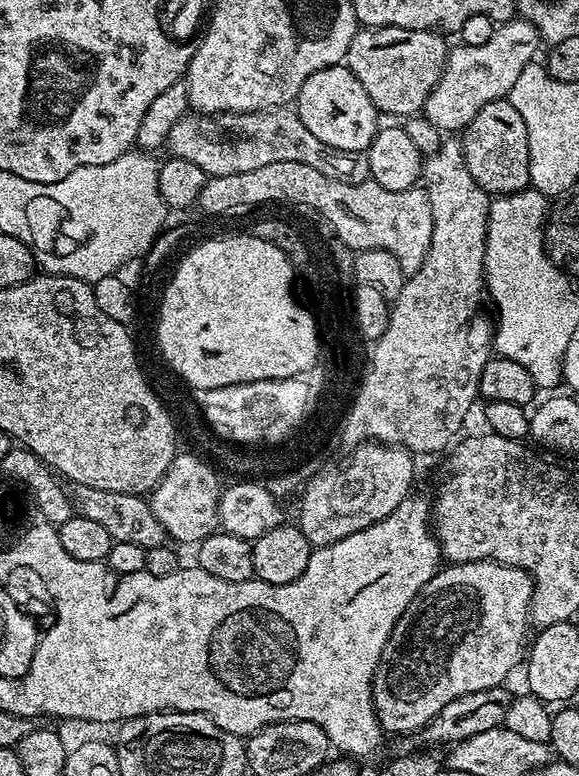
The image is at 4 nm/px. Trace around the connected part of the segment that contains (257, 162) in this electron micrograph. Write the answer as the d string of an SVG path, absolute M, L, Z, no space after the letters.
M287 107L268 108L265 112L221 112L183 116L170 130L166 148L173 157L200 166L208 178L258 170L262 166L270 166L270 162L306 162L306 166L314 166L314 170L347 184L360 184L370 177L370 162L365 153L338 150L326 146L326 142L318 142L318 138L314 138L314 134L310 134L310 130L302 126L302 118Z

